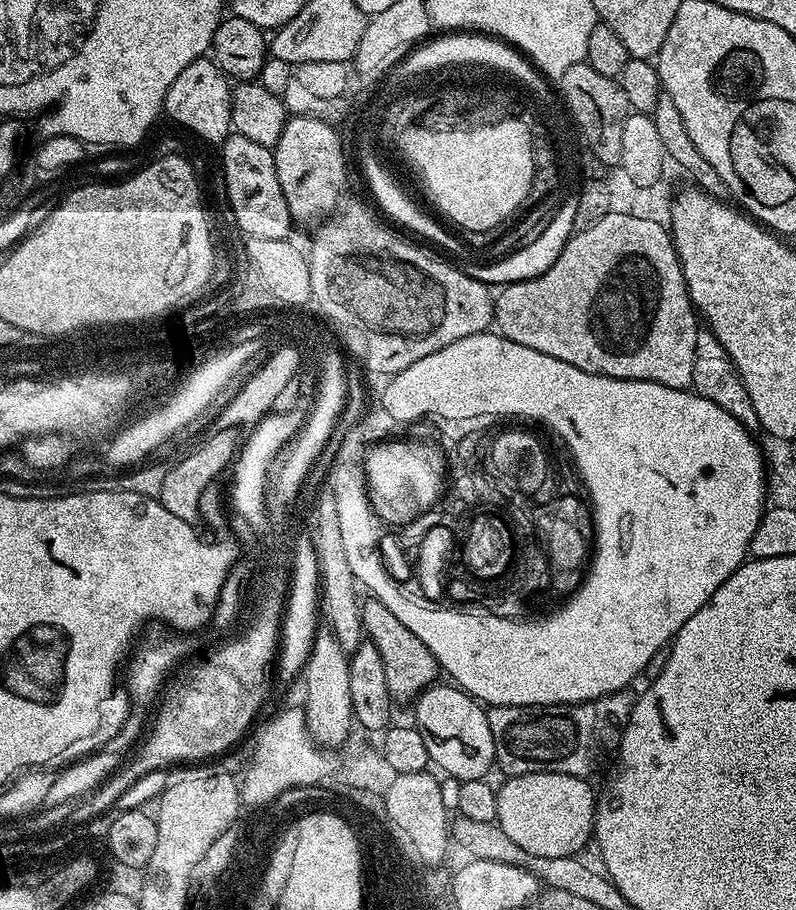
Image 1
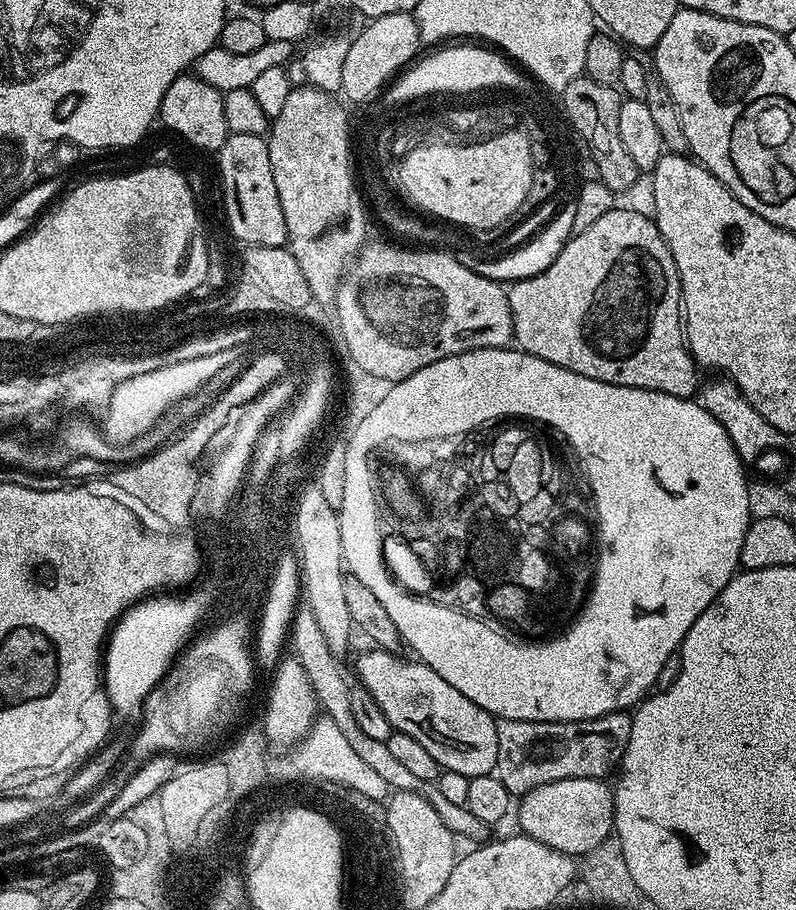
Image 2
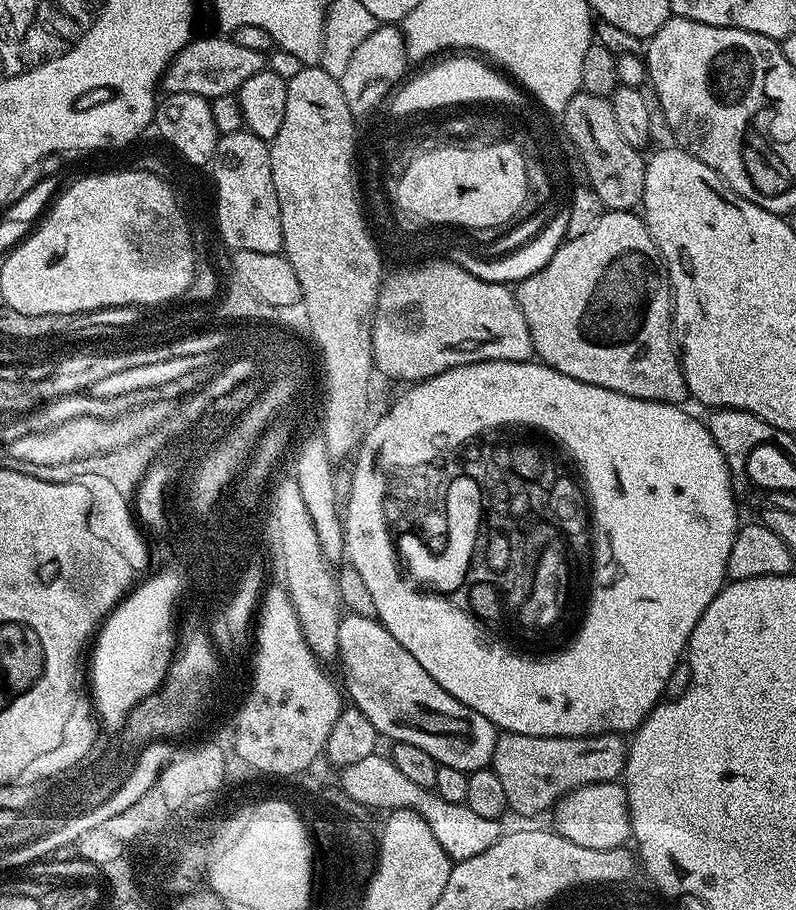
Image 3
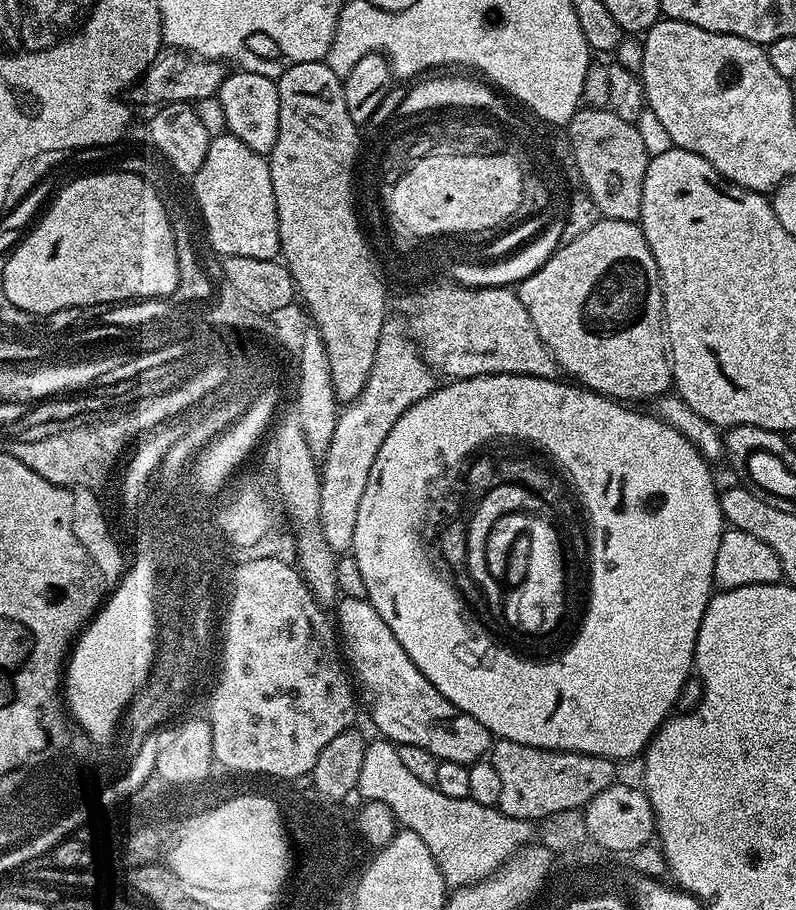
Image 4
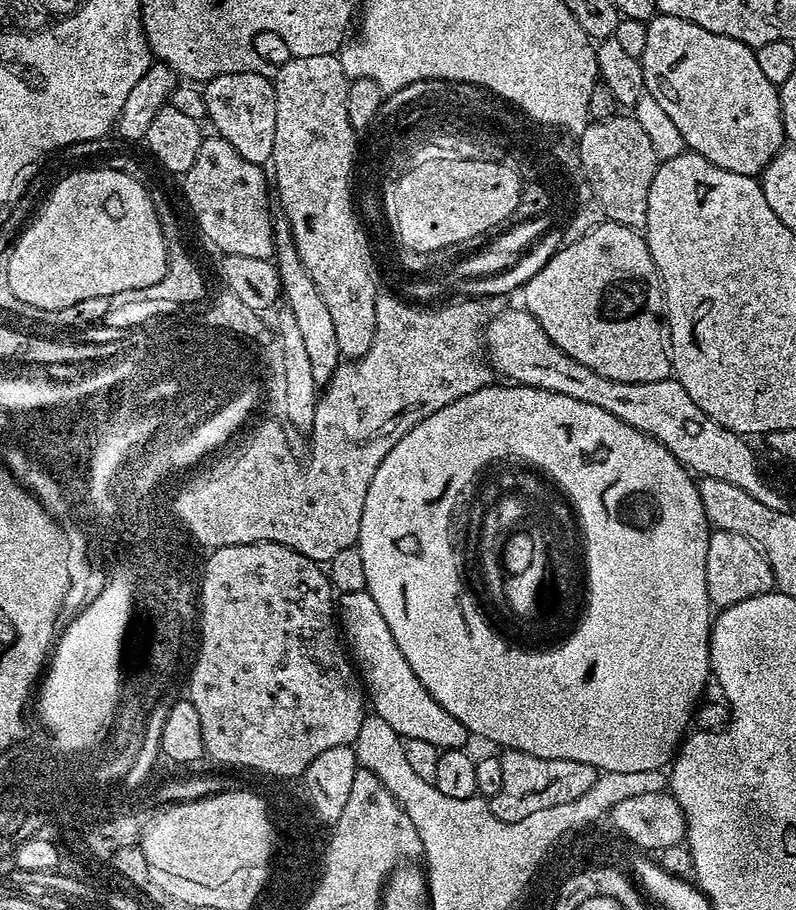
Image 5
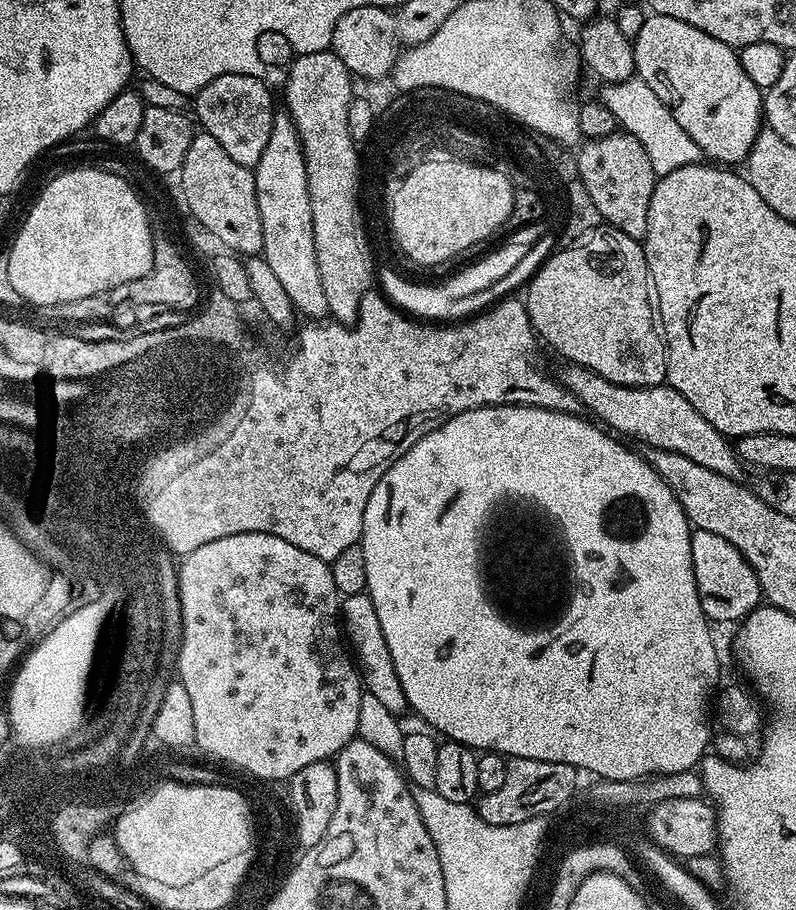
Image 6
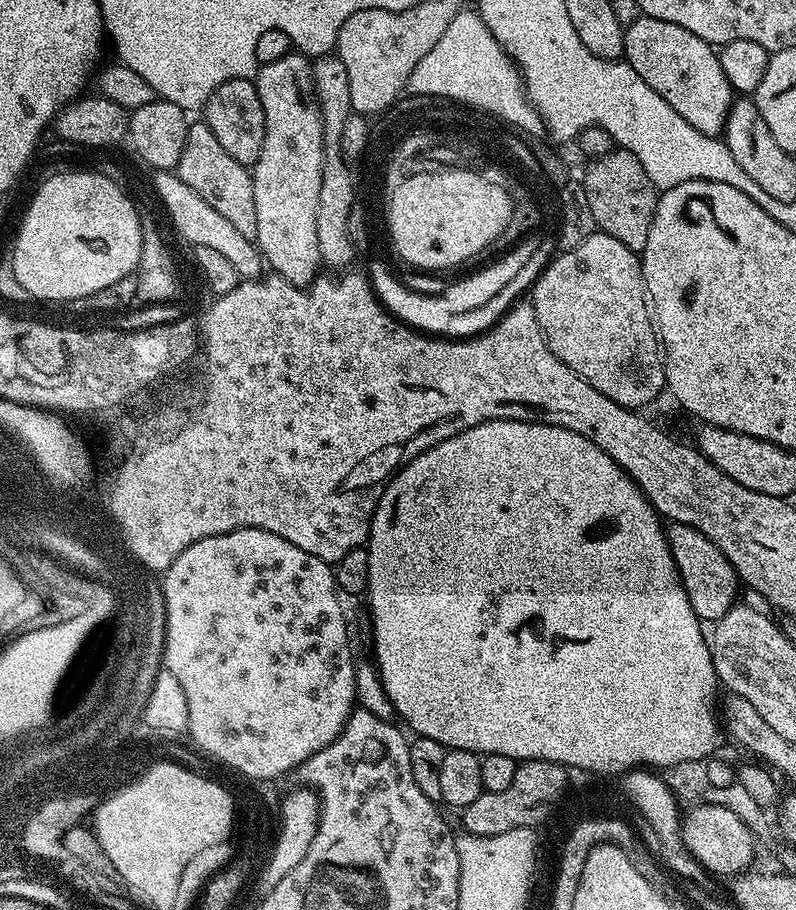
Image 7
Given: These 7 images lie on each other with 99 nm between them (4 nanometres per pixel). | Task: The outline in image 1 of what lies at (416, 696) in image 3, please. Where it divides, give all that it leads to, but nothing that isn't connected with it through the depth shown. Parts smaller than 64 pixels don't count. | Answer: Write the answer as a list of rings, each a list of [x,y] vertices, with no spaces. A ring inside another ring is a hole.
[[[437,683],[426,691],[421,692],[414,702],[416,707],[416,726],[426,741],[426,748],[435,767],[440,767],[445,775],[452,776],[462,783],[481,780],[487,777],[488,770],[495,765],[496,751],[494,750],[493,735],[490,733],[487,711],[479,701],[473,699],[463,689],[452,684]]]

